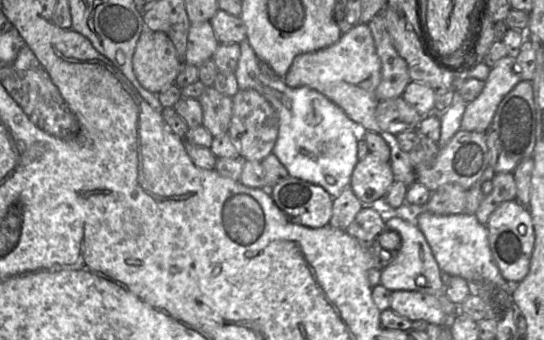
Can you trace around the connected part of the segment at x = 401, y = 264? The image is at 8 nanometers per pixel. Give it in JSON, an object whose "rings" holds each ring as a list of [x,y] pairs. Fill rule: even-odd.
{"rings":[[[386,215],[384,223],[389,229],[398,231],[400,247],[397,250],[397,254],[393,254],[392,258],[394,259],[381,270],[380,284],[391,292],[407,290],[433,295],[440,302],[446,316],[452,319],[459,312],[459,306],[448,299],[444,284],[444,275],[417,224],[401,219],[396,215]]]}

